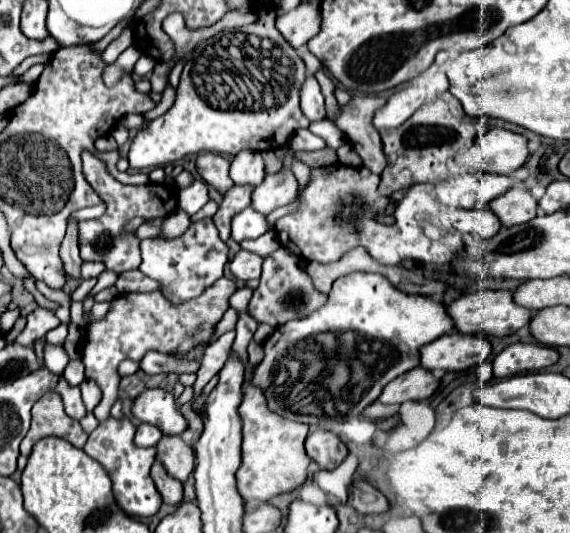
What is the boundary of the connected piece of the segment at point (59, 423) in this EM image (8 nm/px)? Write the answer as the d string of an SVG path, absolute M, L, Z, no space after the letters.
M47 391L31 409L31 429L27 431L25 439L21 441L21 455L29 455L33 445L47 437L67 437L67 441L75 447L83 447L87 441L87 433L81 429L79 421L71 419L63 411L63 401L55 391Z

